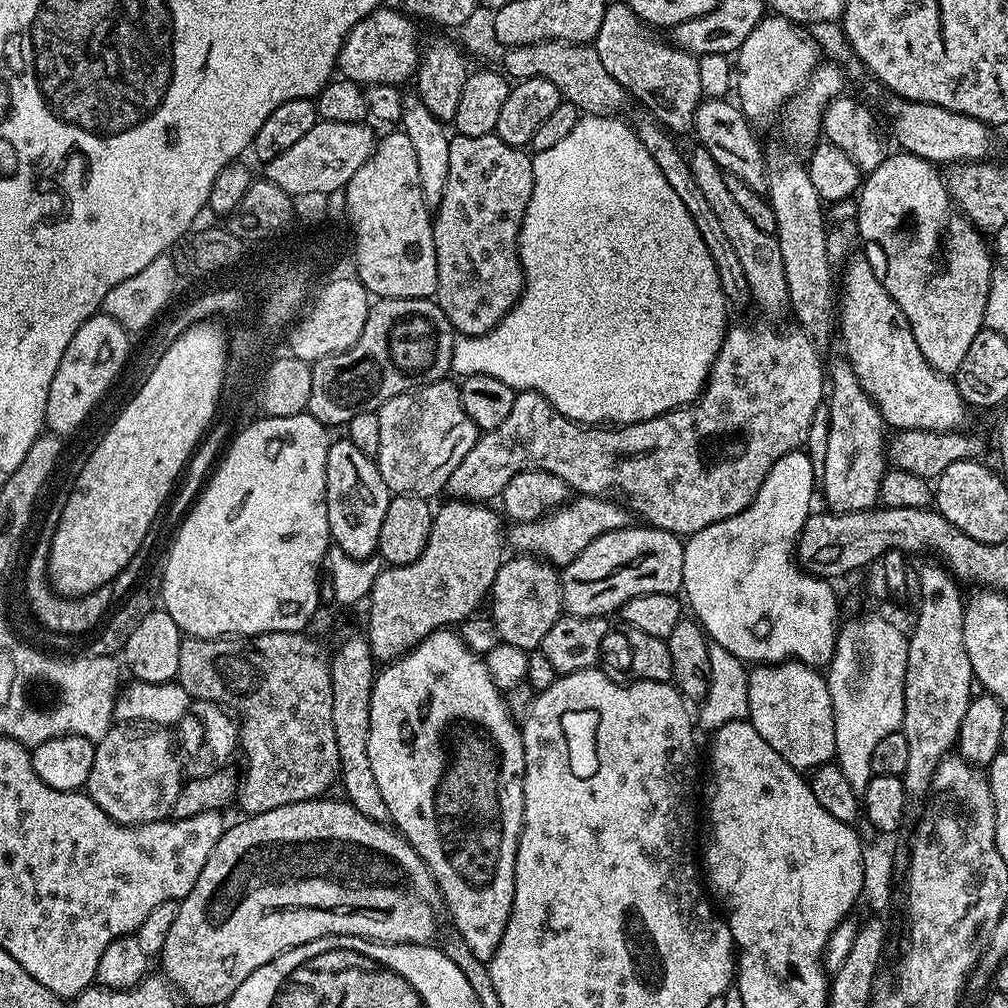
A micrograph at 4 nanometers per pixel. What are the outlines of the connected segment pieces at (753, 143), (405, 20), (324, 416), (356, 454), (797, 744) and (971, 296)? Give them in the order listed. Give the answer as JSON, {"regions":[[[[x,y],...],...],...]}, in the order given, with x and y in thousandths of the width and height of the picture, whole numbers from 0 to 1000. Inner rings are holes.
{"regions":[[[[722,97],[717,98],[695,98],[690,110],[690,122],[688,132],[693,142],[712,161],[712,165],[717,171],[728,173],[744,185],[744,188],[755,192],[762,189],[762,161],[759,148],[754,148],[754,143],[750,140],[747,124],[743,123],[729,102],[726,103]]],[[[384,6],[373,8],[345,31],[341,45],[337,47],[336,74],[358,85],[366,83],[401,85],[404,79],[406,82],[412,76],[419,51],[419,40],[417,44],[417,36],[413,33],[412,26],[414,27],[400,11],[392,12]]],[[[374,297],[366,305],[363,323],[359,323],[359,331],[355,331],[355,339],[351,339],[351,343],[318,357],[309,358],[308,395],[304,408],[323,423],[344,423],[351,411],[372,409],[395,391],[441,376],[448,369],[449,340],[449,323],[432,297]]],[[[343,435],[330,436],[326,439],[323,450],[321,497],[325,507],[325,527],[332,543],[337,544],[343,552],[349,553],[350,556],[364,556],[365,553],[368,553],[375,542],[375,530],[379,526],[379,514],[383,514],[383,502],[386,495],[385,483],[375,466],[372,455],[359,450],[359,446],[355,446],[355,442],[351,442],[351,438],[347,438]]],[[[779,655],[777,659],[747,662],[742,668],[741,713],[759,736],[791,764],[813,762],[829,749],[821,676],[810,667],[805,659]]],[[[893,149],[890,152],[890,155],[885,155],[885,153],[878,154],[875,165],[871,165],[867,170],[860,172],[856,176],[851,197],[849,198],[849,228],[854,239],[858,238],[859,241],[866,242],[869,245],[863,251],[864,257],[869,260],[874,258],[877,261],[877,270],[875,266],[877,283],[883,292],[883,296],[887,296],[887,300],[891,300],[891,308],[895,308],[895,312],[899,312],[899,319],[903,319],[903,327],[907,331],[907,339],[911,339],[911,347],[915,347],[915,355],[919,355],[919,359],[923,359],[923,363],[927,363],[927,367],[931,367],[936,373],[944,375],[947,374],[950,363],[954,363],[954,355],[958,355],[959,349],[962,348],[962,339],[966,339],[966,335],[976,324],[978,296],[982,292],[986,269],[986,261],[984,262],[986,254],[982,249],[981,239],[980,242],[976,239],[979,237],[974,233],[972,227],[967,226],[957,216],[956,211],[949,206],[948,201],[944,199],[944,193],[940,191],[940,185],[934,168],[926,163],[925,160],[917,159],[915,156],[907,154],[906,151]]]]}

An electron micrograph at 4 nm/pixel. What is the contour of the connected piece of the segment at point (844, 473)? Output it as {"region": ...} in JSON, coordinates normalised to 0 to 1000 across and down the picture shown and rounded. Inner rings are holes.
{"region":[[[841,359],[824,362],[819,458],[813,469],[815,492],[827,508],[854,508],[870,503],[875,474],[879,467],[879,422],[871,403],[853,382]],[[878,456],[878,460],[877,460]]]}

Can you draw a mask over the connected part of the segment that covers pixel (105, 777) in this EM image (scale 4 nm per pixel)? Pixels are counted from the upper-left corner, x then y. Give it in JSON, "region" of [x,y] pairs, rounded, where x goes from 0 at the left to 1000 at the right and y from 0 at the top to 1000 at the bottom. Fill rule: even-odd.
{"region":[[[116,717],[108,722],[106,728],[95,738],[93,760],[89,760],[85,785],[87,791],[114,816],[154,817],[156,813],[164,813],[170,807],[180,779],[181,758],[173,745],[173,734],[166,721]]]}

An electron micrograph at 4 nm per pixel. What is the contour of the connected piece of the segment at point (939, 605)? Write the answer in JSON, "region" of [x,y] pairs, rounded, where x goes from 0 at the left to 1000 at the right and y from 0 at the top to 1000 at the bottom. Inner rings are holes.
{"region":[[[932,558],[913,560],[912,579],[915,581],[915,593],[909,607],[909,620],[901,631],[901,656],[899,657],[899,681],[897,682],[897,721],[895,723],[903,743],[896,768],[897,783],[902,795],[916,795],[925,785],[925,773],[929,771],[931,760],[938,750],[948,742],[948,733],[952,731],[954,711],[958,709],[958,700],[962,700],[964,688],[962,677],[966,674],[962,661],[962,649],[958,649],[956,632],[957,592],[952,592],[953,580],[947,571]]]}

